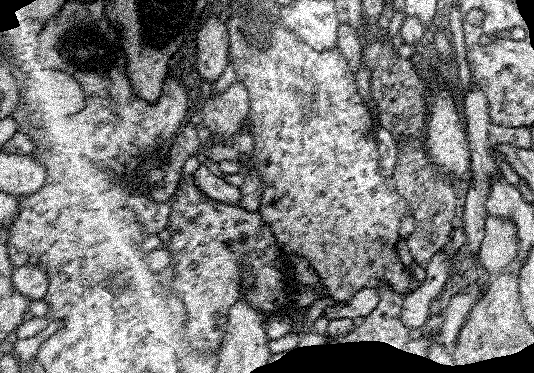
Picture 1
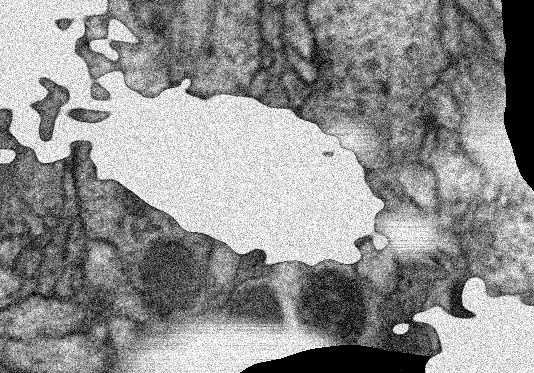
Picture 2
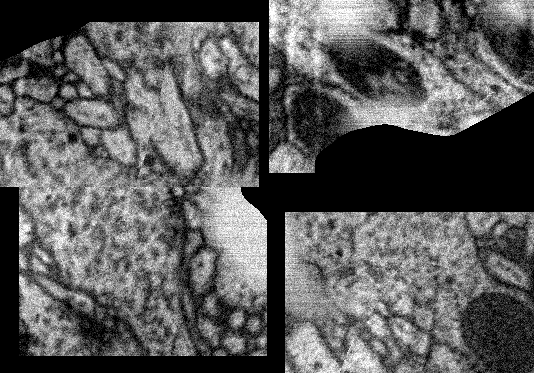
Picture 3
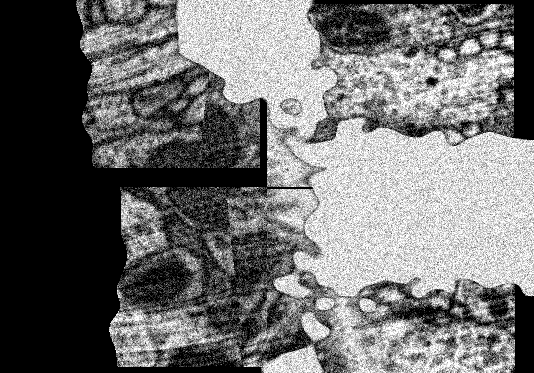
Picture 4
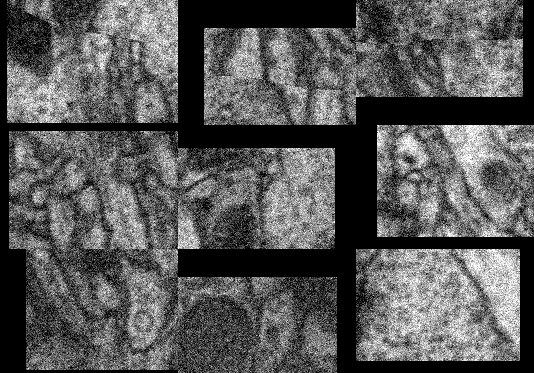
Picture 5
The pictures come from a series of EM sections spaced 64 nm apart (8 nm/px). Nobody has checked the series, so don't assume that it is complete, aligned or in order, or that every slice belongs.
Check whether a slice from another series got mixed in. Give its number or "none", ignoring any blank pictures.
none

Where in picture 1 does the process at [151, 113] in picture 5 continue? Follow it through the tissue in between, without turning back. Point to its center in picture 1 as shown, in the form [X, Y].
[316, 21]

